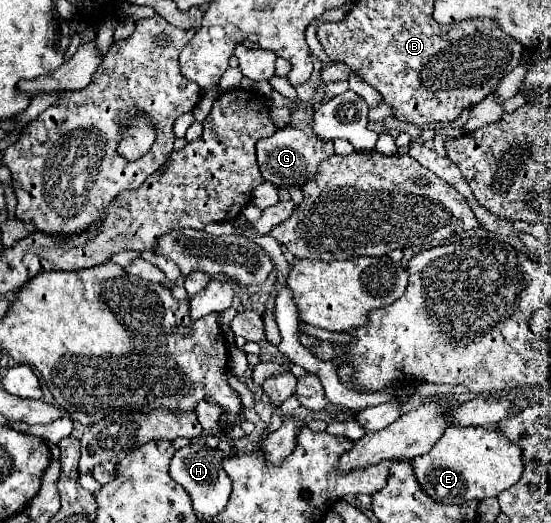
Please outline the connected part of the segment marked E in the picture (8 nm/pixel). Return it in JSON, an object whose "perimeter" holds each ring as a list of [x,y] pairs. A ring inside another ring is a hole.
{"perimeter":[[[447,427],[445,435],[431,447],[427,455],[413,459],[415,475],[423,491],[441,503],[465,503],[469,499],[497,497],[523,475],[523,451],[503,439],[499,429],[485,427]]]}

